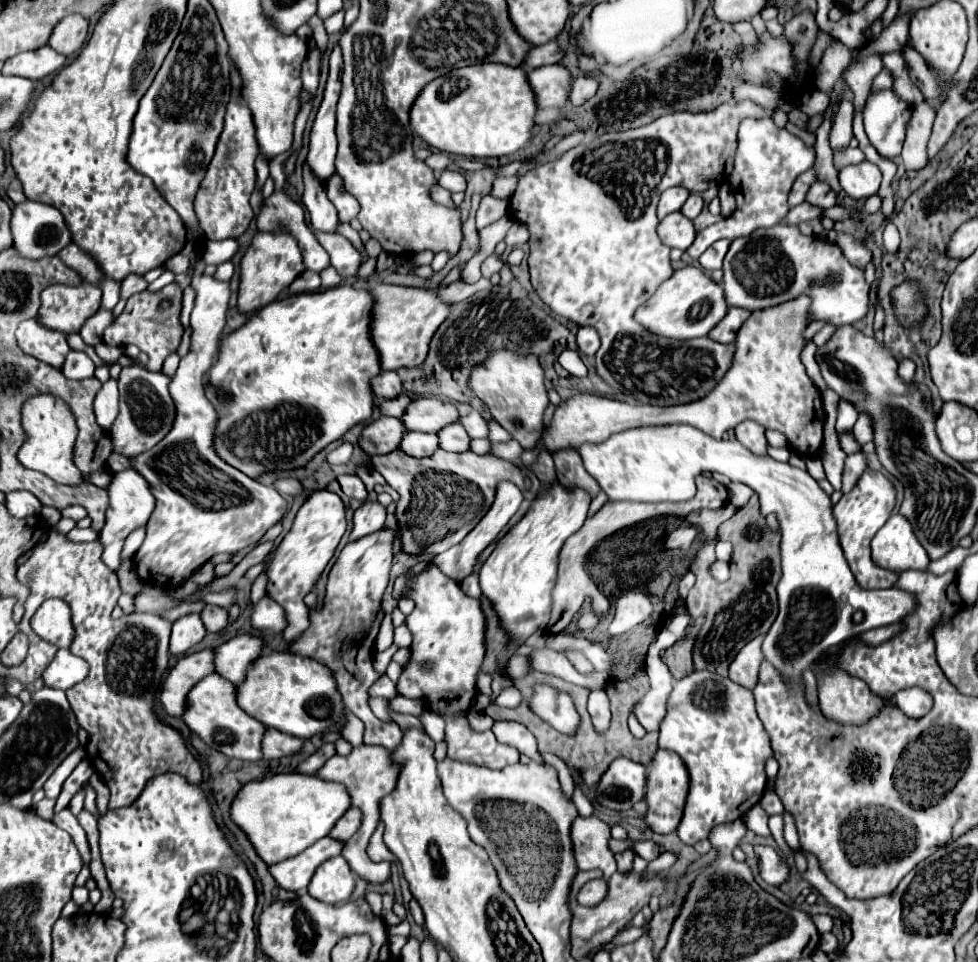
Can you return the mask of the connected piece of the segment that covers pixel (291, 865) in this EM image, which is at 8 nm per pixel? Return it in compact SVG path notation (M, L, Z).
M322 837L300 855L270 865L270 873L274 875L280 887L288 891L300 891L310 885L310 877L314 877L318 865L322 865L322 861L328 861L328 857L340 855L342 849L344 849L344 841Z

